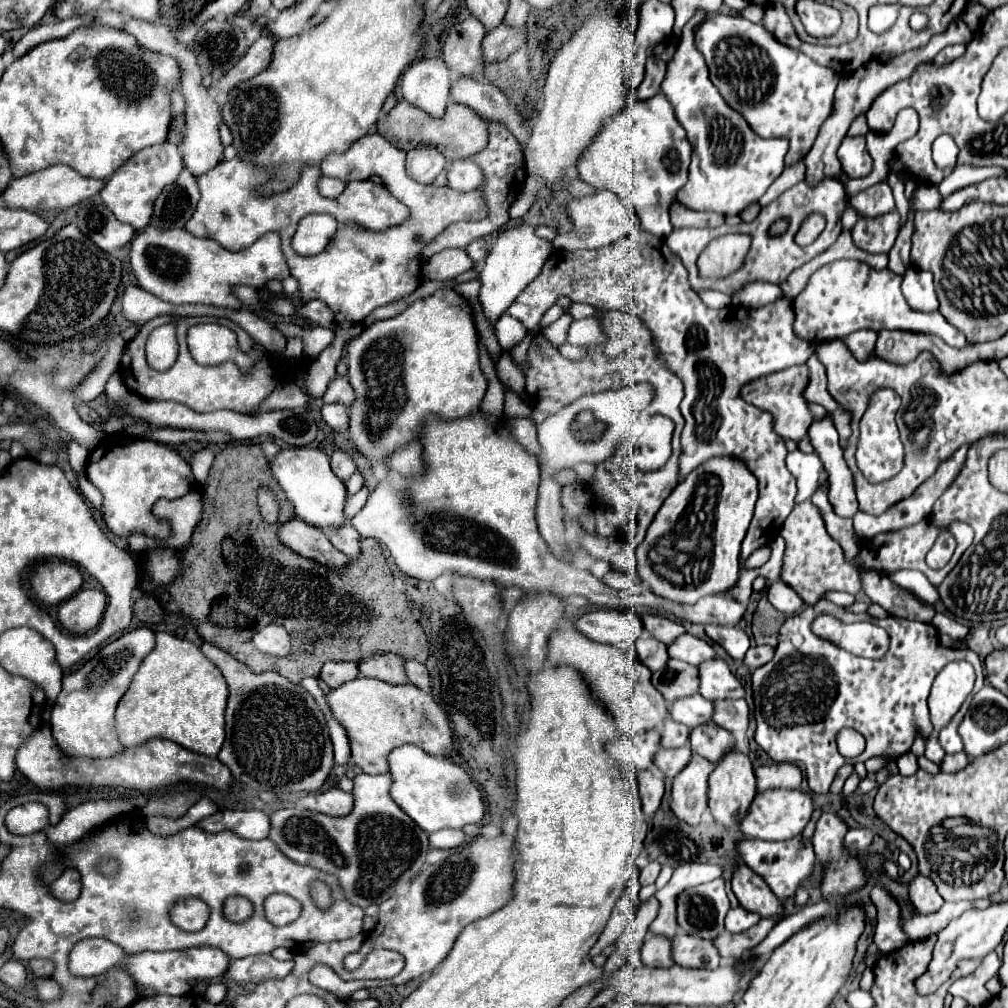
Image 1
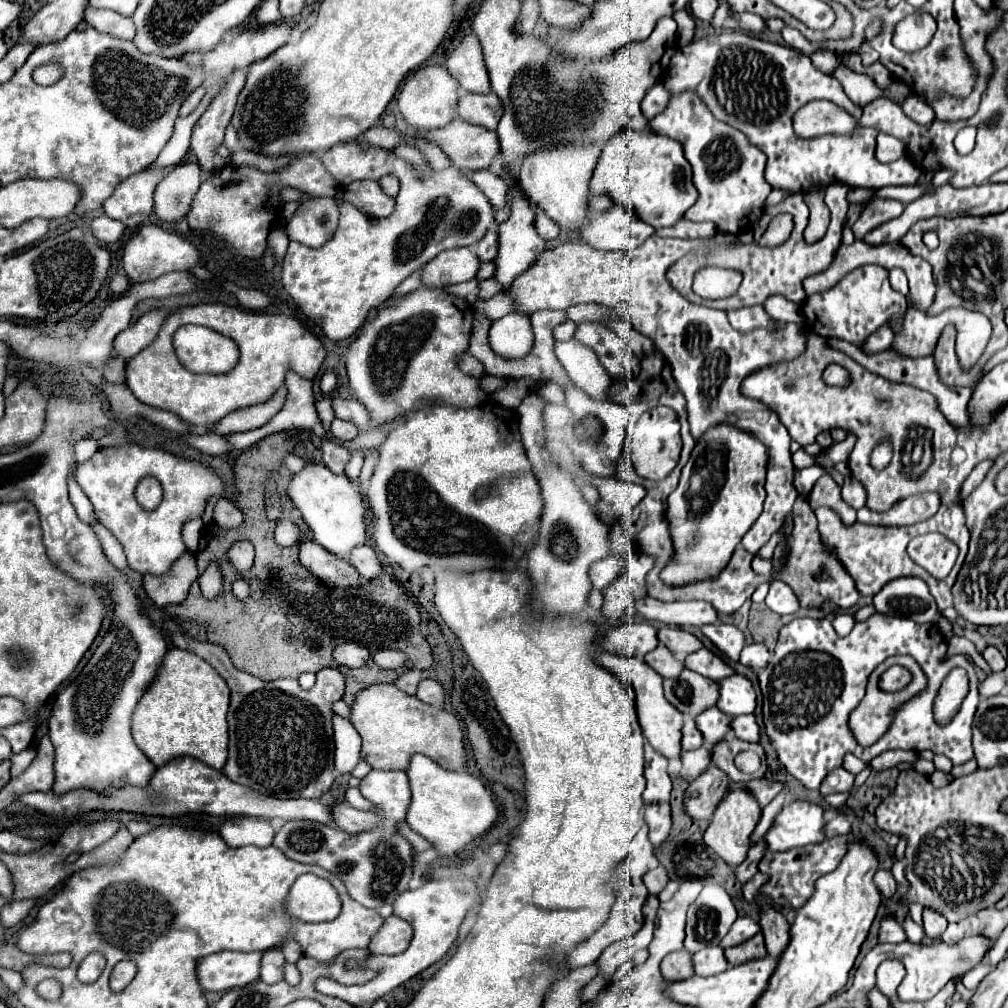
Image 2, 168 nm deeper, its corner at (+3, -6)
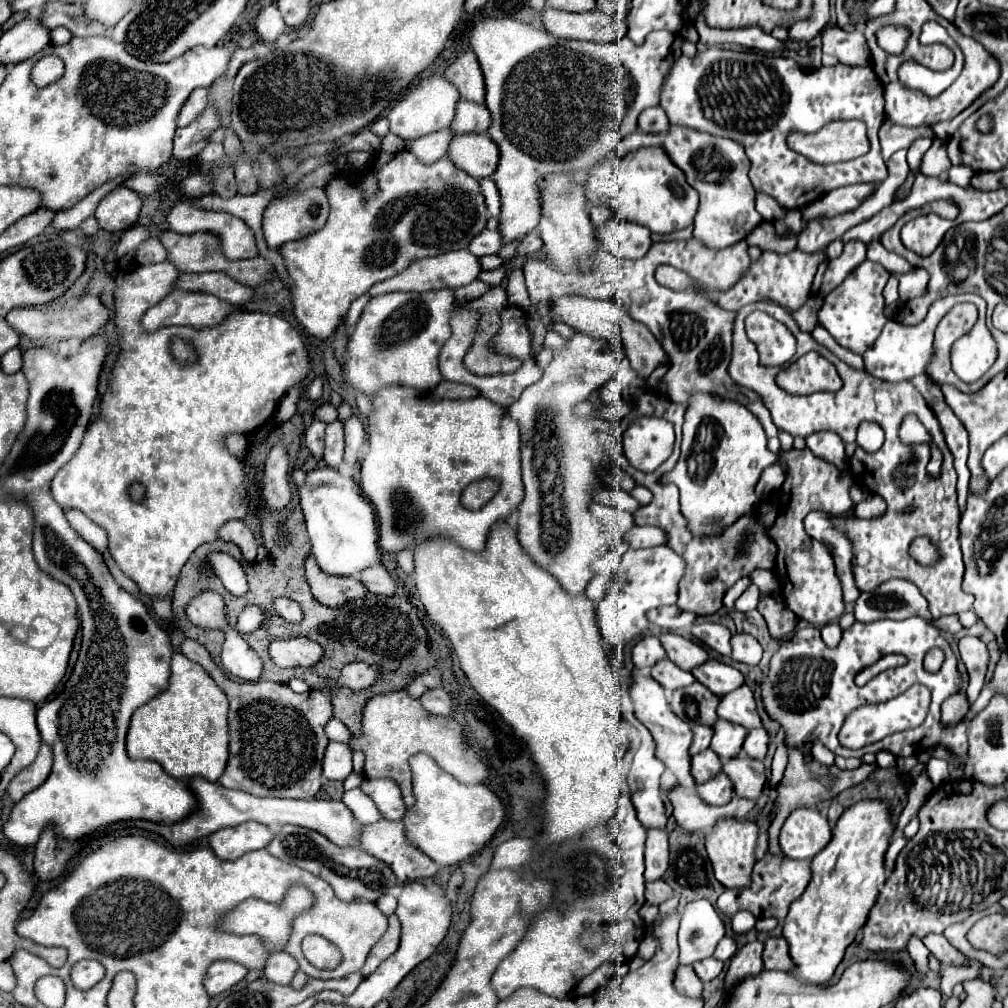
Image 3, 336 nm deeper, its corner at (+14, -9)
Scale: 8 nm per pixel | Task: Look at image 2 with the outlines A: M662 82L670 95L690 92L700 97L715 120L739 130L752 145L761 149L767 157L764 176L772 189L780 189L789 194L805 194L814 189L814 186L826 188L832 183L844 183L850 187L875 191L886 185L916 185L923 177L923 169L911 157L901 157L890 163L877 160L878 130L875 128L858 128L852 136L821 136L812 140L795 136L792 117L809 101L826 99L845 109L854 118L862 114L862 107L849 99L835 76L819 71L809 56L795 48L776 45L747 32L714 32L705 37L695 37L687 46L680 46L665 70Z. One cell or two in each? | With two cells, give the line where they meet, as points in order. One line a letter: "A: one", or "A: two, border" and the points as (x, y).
A: one

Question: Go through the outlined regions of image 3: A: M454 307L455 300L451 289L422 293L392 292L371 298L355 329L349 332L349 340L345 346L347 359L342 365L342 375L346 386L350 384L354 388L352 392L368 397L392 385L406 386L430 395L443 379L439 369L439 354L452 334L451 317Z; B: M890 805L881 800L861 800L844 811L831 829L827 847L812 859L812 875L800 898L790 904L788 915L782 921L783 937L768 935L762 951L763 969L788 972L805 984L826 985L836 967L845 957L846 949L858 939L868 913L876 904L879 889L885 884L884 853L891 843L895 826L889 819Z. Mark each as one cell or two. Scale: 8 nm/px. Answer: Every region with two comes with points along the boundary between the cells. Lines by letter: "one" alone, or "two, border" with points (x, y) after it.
A: one
B: two, border (784, 937), (789, 957), (794, 964), (787, 971)

